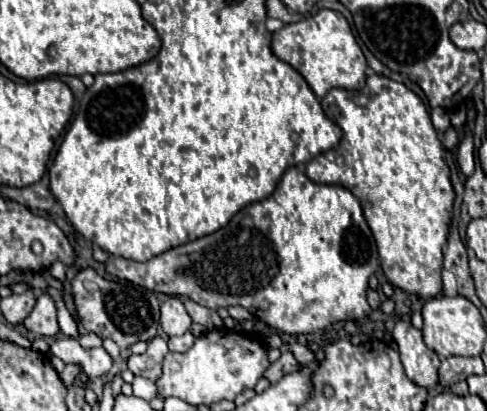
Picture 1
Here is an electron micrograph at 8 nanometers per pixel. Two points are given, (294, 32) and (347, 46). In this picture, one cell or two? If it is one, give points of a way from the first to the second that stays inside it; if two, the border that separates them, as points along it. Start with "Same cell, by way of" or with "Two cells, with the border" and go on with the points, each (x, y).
Same cell, by way of (302, 30), (335, 36), (348, 42)

